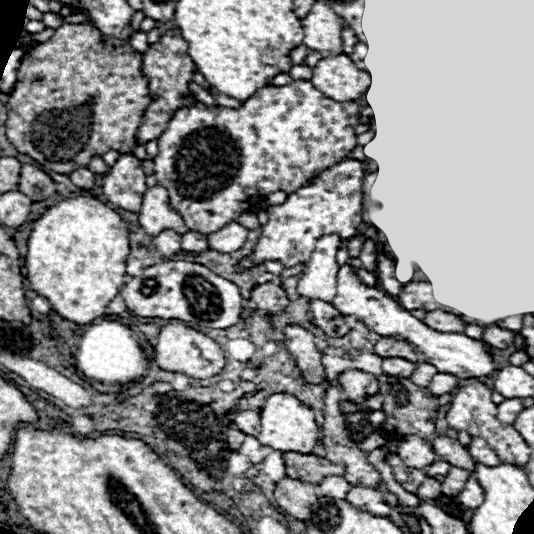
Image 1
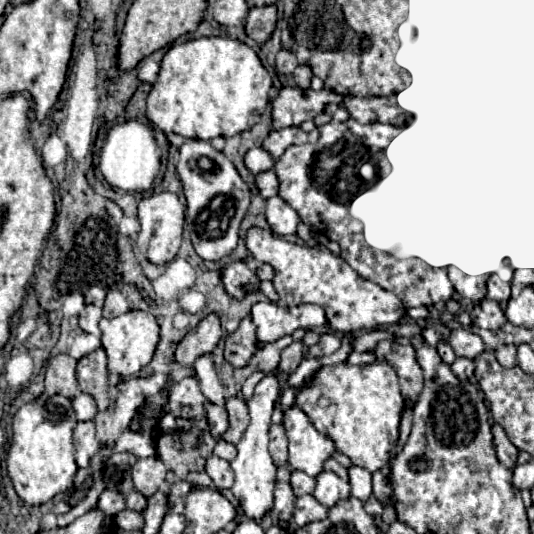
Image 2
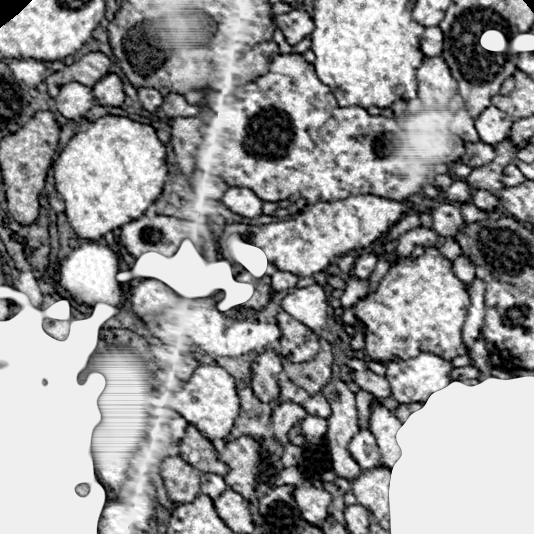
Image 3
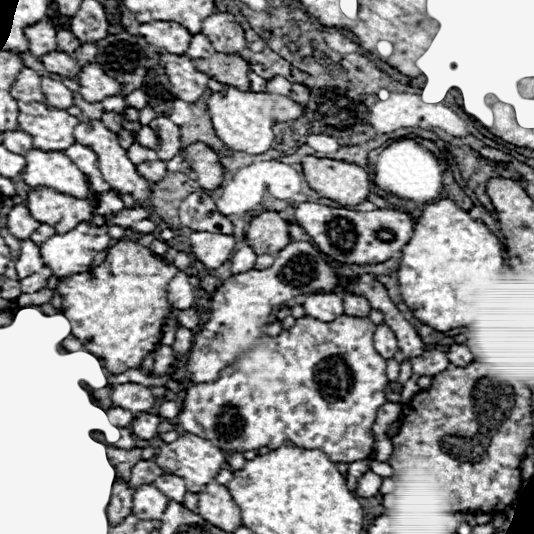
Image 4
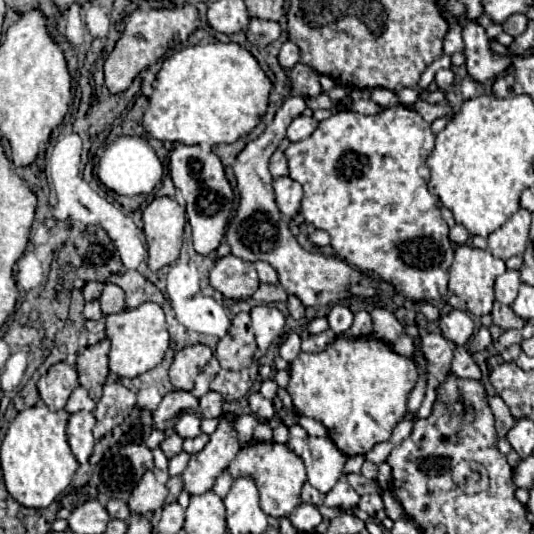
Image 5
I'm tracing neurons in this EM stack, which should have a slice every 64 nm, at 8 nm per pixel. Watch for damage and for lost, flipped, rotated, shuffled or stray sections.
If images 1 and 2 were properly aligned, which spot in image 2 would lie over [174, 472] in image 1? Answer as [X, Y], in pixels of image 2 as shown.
[42, 253]

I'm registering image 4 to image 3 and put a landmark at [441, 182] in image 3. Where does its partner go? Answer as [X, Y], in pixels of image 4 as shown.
[162, 425]

